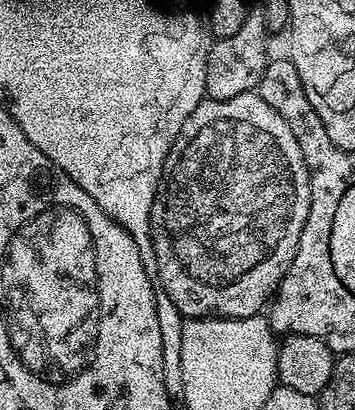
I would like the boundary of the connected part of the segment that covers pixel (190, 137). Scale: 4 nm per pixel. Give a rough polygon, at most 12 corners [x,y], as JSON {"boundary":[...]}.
{"boundary":[[254,91],[203,99],[150,214],[186,319],[259,314],[310,175]]}

